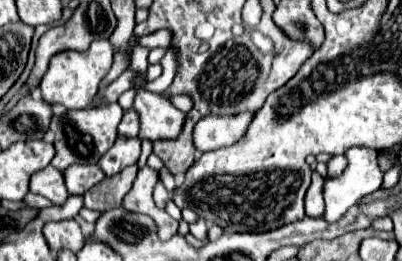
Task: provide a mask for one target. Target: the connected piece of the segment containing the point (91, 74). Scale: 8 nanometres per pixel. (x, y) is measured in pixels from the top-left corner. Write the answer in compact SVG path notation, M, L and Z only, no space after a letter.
M95 40L89 50L85 52L73 52L73 50L65 50L59 52L51 58L49 70L45 72L39 88L41 88L41 96L45 102L49 104L61 104L69 110L73 108L87 108L91 106L99 82L101 78L109 72L113 64L113 46L109 44L109 40Z

